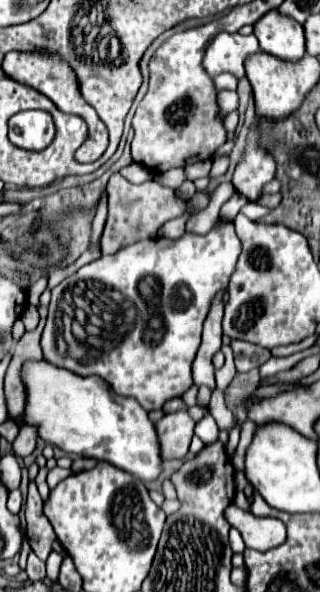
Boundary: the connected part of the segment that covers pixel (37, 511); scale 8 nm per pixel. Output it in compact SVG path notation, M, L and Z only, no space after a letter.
M30 481L28 485L28 497L26 497L26 535L28 535L28 543L32 547L32 551L38 555L38 559L46 561L46 557L50 555L50 545L56 539L50 521L44 517L42 513L42 499L38 495L36 483Z

